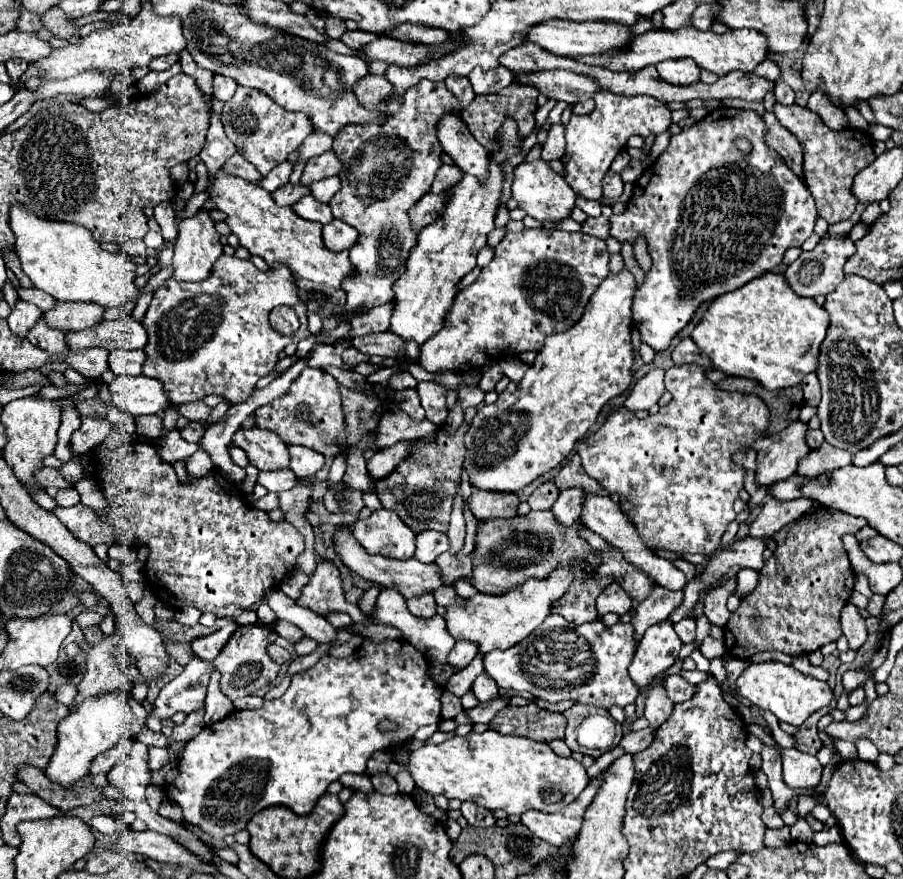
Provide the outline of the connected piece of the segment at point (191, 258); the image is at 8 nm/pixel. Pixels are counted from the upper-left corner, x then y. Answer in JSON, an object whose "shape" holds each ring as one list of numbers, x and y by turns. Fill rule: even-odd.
{"shape":[[202,208,198,210,194,216,190,218,184,218,180,224,178,224,180,232,178,232,178,238,174,242,174,260,172,260,172,266,174,266,174,278,176,280,182,280,182,282,198,282,198,280,204,280,208,278,210,270,212,270,212,264,220,258,222,254,222,244,220,244,220,234,216,232,214,228,214,220,210,218,208,210]]}

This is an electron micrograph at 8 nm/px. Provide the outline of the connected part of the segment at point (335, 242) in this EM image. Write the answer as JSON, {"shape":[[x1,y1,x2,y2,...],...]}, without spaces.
{"shape":[[332,220,330,224,324,224,324,230,322,230,322,238,324,238,324,244,328,250,332,252,340,252,340,250,348,250,356,244,356,230,352,226,348,226,346,222,340,222,340,220]]}

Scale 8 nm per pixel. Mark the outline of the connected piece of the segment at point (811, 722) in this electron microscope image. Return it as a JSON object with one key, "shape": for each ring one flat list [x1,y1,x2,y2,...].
{"shape":[[830,707,820,708,818,712,814,712,802,726,800,730,794,734,794,748,806,754,816,754,822,748,822,740,818,736,818,720,822,718,822,714,828,714]]}

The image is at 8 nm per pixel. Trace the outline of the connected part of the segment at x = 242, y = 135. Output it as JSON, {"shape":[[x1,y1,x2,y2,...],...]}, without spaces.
{"shape":[[238,86,236,94,228,102,224,102,222,126,226,136,234,142,238,154,252,162,262,176,266,176,274,166,284,162,314,130,312,122,308,122,304,114,280,110,280,106,276,106,276,102,272,102,272,98,268,98,264,92,242,86]]}

